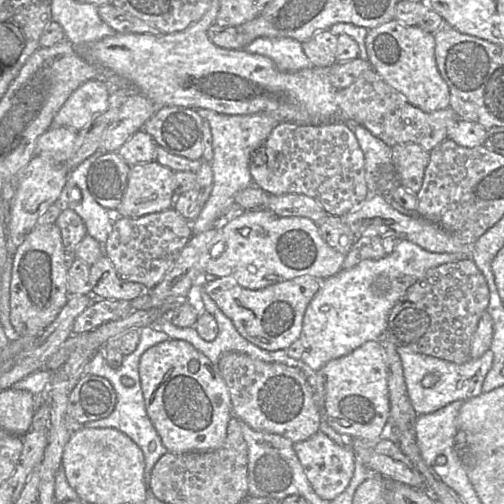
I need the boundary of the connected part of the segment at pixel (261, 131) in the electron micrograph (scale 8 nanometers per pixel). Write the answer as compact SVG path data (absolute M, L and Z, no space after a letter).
M195 109L195 110L197 110L199 115L204 120L207 120L209 122L210 127L211 127L212 143L213 143L213 158L211 161L211 167L212 167L212 172L213 172L213 184L212 184L211 193L210 193L207 201L205 202L203 208L201 209L199 215L197 216L197 218L193 222L191 222L191 228L192 228L193 234L201 233L201 232L209 230L213 227L216 227L217 225L220 225L224 220L226 220L226 219L224 219L226 216L230 217L231 215L238 213L239 211L245 211L245 210L241 210L241 209L234 206L234 195L237 192L239 192L240 190L243 190L243 189L250 187L250 186L254 186L253 182L252 182L252 177L250 174L250 169L249 169L251 153L254 150L256 150L257 148L264 145L265 141L267 140L270 133L272 132L273 128L280 123L274 117L272 117L268 114L264 114L264 113L258 113L258 114L252 114L252 115L229 115L229 114L218 113L218 112L215 112L213 110L209 110L209 109Z

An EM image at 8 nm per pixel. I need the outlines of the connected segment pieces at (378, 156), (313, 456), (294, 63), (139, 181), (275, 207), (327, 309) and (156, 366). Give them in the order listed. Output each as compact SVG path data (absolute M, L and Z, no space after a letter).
M352 123L352 130L364 155L365 181L369 194L377 193L378 170L391 161L391 147L362 125Z
M318 431L304 441L295 442L293 448L309 483L320 498L331 502L345 491L355 470L355 453L351 447L339 445Z
M258 37L243 50L270 58L282 72L295 72L313 67L303 52L302 43L292 38Z
M156 160L132 165L120 204L114 213L114 219L117 217L138 218L164 211L173 207L175 197L173 170Z
M303 194L268 195L264 209L281 217L305 217L319 223L326 214L312 197Z
M401 239L393 252L381 259L364 259L350 269L321 280L320 289L308 303L302 323L301 338L305 351L301 363L311 372L327 362L347 355L367 341L385 335L388 315L406 290L429 270L444 263L466 259L458 253L429 252Z
M168 339L150 347L141 355L138 371L147 415L167 451L209 451L222 446L228 422L234 415L230 394L218 364L212 363L189 342Z

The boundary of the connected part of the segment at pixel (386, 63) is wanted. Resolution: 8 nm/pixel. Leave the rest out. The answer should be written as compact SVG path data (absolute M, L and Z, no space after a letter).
M393 19L368 30L365 38L365 47L368 60L375 72L389 86L403 94L412 105L425 112L434 112L449 107L449 88L436 65L434 34L424 31L419 26L406 26Z

